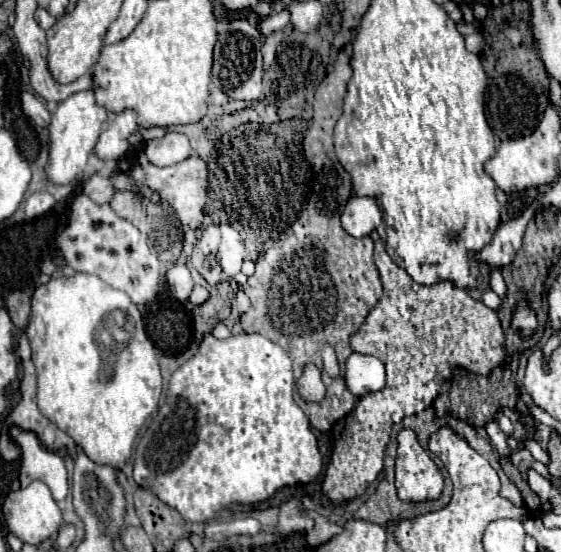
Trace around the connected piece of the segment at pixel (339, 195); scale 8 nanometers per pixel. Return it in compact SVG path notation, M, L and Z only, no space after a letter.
M351 44L345 46L341 52L335 54L333 60L333 68L331 72L325 76L325 80L321 82L321 86L315 90L315 114L311 120L311 126L305 134L303 140L303 150L307 154L307 160L315 172L315 182L311 188L311 198L307 208L301 212L301 218L291 226L293 236L283 236L281 240L267 240L263 244L263 252L259 254L257 260L257 270L253 276L247 278L247 282L243 284L243 292L247 294L247 298L251 300L251 308L249 312L241 314L241 326L245 332L249 334L261 334L267 336L269 340L273 340L275 344L279 344L283 350L289 352L295 368L301 368L307 362L313 362L317 368L323 368L321 364L321 348L323 344L331 344L339 356L339 366L341 366L341 374L337 380L331 380L327 376L323 376L323 382L327 386L327 396L323 402L319 404L307 404L301 398L297 398L295 402L301 406L301 410L305 412L305 416L309 418L311 426L317 430L329 430L337 420L345 418L353 406L357 404L357 396L353 396L349 392L349 388L345 386L345 358L349 358L349 354L353 352L351 348L351 336L361 328L361 324L365 322L365 316L369 314L369 310L377 304L377 300L381 298L381 280L377 274L377 266L373 262L373 240L371 238L351 238L339 222L341 210L345 206L345 202L351 196L351 180L349 174L345 172L345 168L339 164L337 156L335 156L335 148L333 148L333 128L341 116L343 110L343 98L347 94L347 82L351 78L351 66L349 66L349 58L351 58Z

